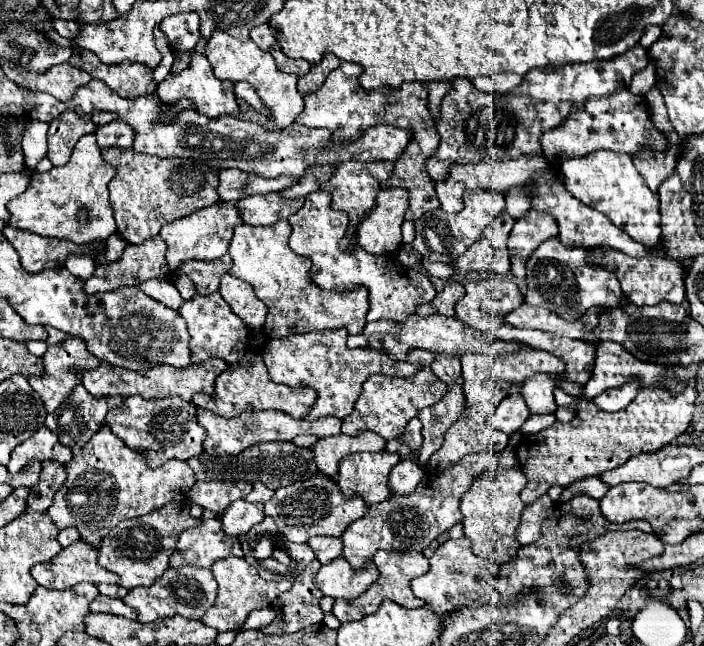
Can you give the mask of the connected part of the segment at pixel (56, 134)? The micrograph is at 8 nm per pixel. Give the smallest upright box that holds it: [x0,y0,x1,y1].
[48,109,96,167]

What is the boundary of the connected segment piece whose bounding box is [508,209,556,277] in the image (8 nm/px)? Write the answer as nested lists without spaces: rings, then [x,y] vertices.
[[[528,211],[526,217],[516,219],[510,233],[508,249],[512,257],[512,275],[526,277],[526,261],[546,239],[556,237],[556,221],[550,215],[540,215],[538,211]]]

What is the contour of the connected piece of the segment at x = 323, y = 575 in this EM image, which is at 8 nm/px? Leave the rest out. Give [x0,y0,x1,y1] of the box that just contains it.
[314,557,378,599]

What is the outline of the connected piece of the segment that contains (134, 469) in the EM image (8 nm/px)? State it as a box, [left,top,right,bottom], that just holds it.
[48,427,196,547]

